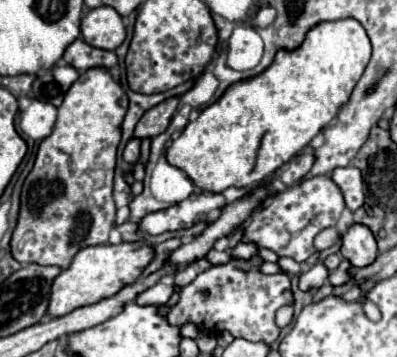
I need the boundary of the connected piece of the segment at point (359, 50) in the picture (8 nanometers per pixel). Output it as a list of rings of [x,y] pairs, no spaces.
[[[346,18],[336,22],[320,22],[320,26],[314,26],[308,32],[298,50],[280,50],[264,74],[250,78],[248,82],[238,82],[232,90],[226,90],[220,100],[204,108],[198,118],[192,120],[176,140],[172,140],[166,160],[184,170],[200,190],[208,192],[224,192],[230,186],[246,188],[262,182],[268,174],[276,172],[284,162],[304,150],[310,140],[336,116],[338,108],[348,102],[348,94],[352,94],[358,78],[362,76],[370,54],[372,48],[368,36],[356,20]]]

